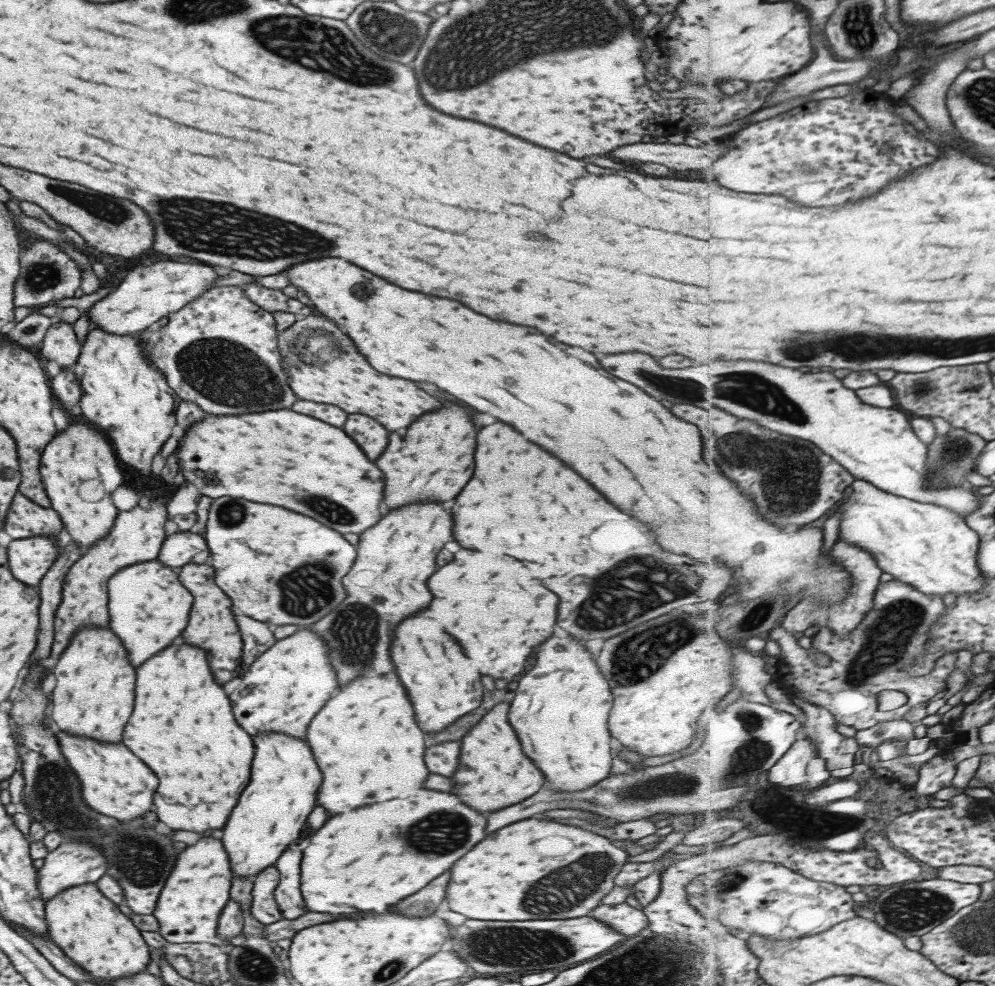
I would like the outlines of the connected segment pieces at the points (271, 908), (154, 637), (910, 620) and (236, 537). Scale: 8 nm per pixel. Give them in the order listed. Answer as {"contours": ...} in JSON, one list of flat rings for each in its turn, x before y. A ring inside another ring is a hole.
{"contours":[[[274,865,263,868,252,879,251,917,263,925,273,924,282,920,282,916,276,906,273,892,279,880,278,870]],[[155,558,120,568,107,579,109,626,121,638,133,666,169,646,185,628,193,595,180,583,177,573]],[[895,578,880,582,875,607,846,637,836,635,831,627,823,627,812,634,814,643,809,652,799,648,798,638,780,624,771,630,768,639,776,641,781,648,777,657,776,681,786,694,828,708,836,716,837,723,852,726,857,731,901,720,911,708,926,706,931,698,943,692,947,688,947,678,955,670,957,653,949,653,936,660,936,667,929,675,919,678,904,676,907,668,924,658,930,632,945,611,941,595,925,594,912,584],[899,672,903,675,899,676],[890,687,906,693,908,703,897,710,883,711,879,706,879,695]],[[221,496,211,500,204,531,214,582,243,616,268,625,307,626,345,598,341,578,353,564,355,548,309,516]]]}

